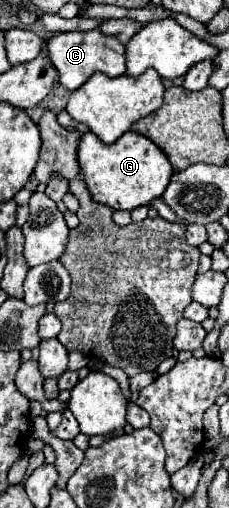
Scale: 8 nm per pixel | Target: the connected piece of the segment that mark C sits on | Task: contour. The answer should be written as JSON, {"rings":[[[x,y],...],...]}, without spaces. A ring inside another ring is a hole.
{"rings":[[[99,30],[55,34],[47,42],[47,56],[59,72],[59,82],[67,90],[75,90],[81,84],[85,84],[93,72],[103,72],[109,78],[117,78],[125,74],[125,46],[117,42],[113,36],[103,36]]]}

